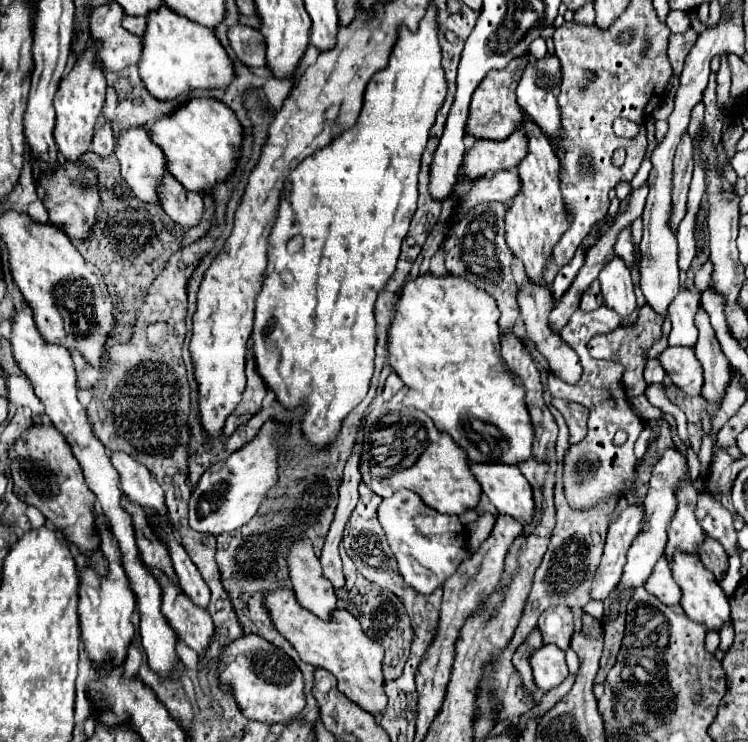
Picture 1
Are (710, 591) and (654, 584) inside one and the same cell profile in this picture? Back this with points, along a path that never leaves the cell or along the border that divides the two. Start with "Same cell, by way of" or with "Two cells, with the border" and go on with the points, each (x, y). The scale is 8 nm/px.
Two cells, with the border (670, 562), (671, 571), (673, 572), (675, 581), (677, 581), (682, 591), (681, 607)

